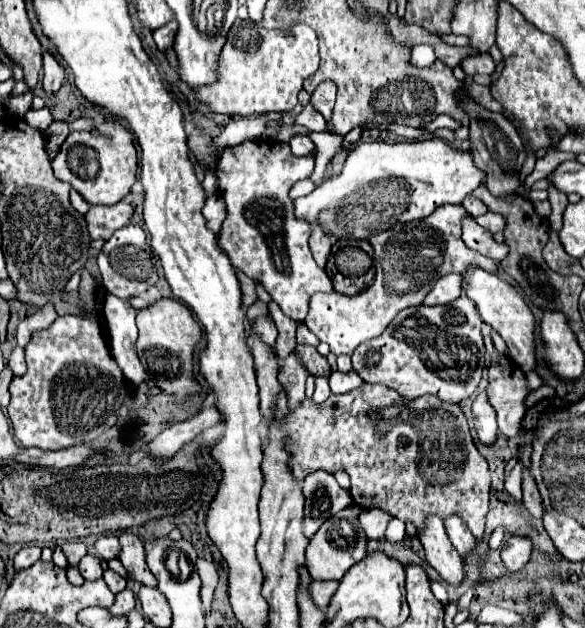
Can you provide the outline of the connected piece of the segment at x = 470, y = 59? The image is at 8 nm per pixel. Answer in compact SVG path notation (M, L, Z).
M474 54L474 56L466 56L462 62L460 62L462 70L468 74L468 76L476 76L476 74L492 74L496 70L496 64L492 62L490 54Z

